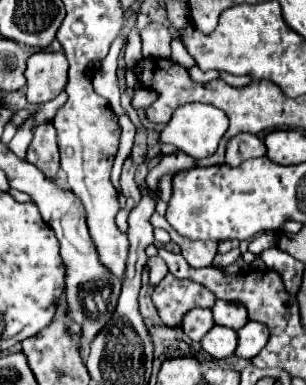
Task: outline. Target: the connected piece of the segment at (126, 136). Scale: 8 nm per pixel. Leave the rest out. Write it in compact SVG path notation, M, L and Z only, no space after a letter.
M126 113L119 116L119 124L122 130L120 136L120 144L111 171L111 182L113 186L115 186L115 189L117 190L118 193L120 192L119 181L120 181L122 167L124 161L127 159L127 157L131 152L134 136L136 133L136 128Z

